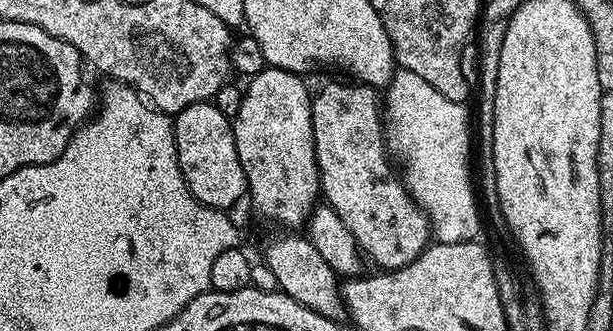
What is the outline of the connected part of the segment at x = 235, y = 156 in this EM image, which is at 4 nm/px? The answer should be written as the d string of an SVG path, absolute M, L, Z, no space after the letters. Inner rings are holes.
M213 101L188 105L188 109L179 111L173 120L180 173L184 173L184 181L191 193L205 207L231 209L241 199L243 202L247 198L248 188L240 153L236 153L232 120L224 117Z

